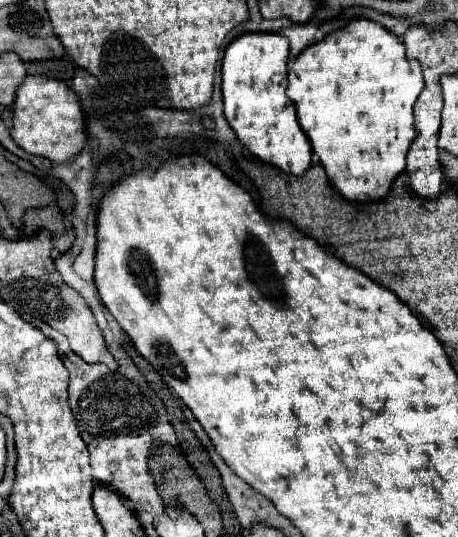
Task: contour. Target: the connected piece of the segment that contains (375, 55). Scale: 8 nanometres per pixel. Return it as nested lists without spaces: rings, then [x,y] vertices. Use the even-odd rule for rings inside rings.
[[[355,17],[351,21],[347,21],[347,25],[335,33],[329,33],[325,39],[309,45],[305,51],[301,51],[301,55],[297,55],[287,69],[287,95],[289,99],[295,103],[297,109],[297,117],[299,123],[303,127],[303,131],[307,133],[313,153],[319,157],[321,165],[327,171],[327,177],[331,181],[331,185],[349,201],[375,201],[375,199],[383,199],[393,183],[393,179],[405,171],[405,157],[407,157],[407,149],[411,145],[411,139],[415,139],[415,127],[413,127],[413,105],[419,97],[419,93],[423,91],[423,71],[421,71],[421,63],[417,59],[407,59],[405,53],[405,45],[401,43],[401,39],[391,33],[389,29],[385,29],[383,25],[365,19],[365,17]]]

